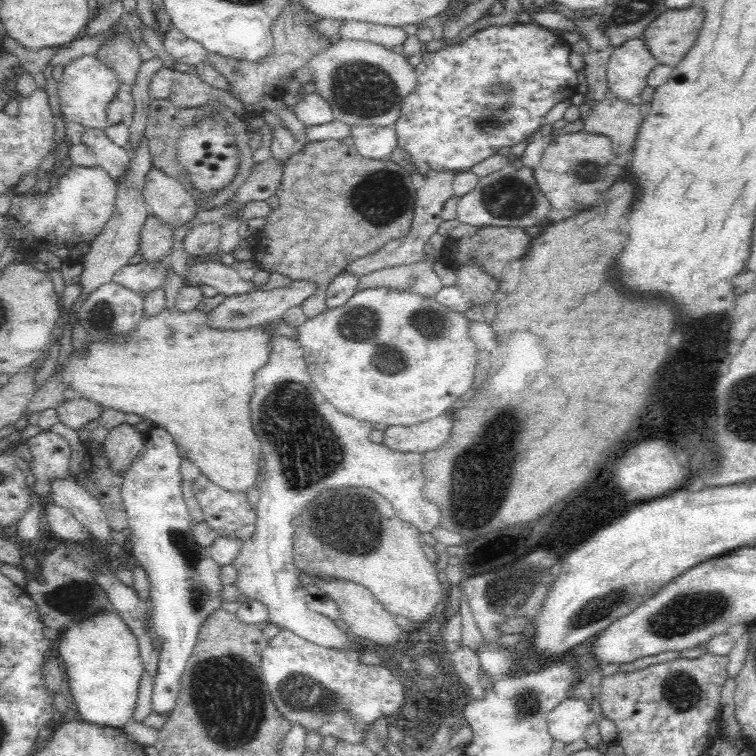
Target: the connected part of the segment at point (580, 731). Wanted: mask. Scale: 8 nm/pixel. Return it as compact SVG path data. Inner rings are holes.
M568 698L560 702L550 714L548 714L548 730L550 736L562 744L572 744L580 738L584 738L586 728L592 724L594 716L584 704L582 698Z

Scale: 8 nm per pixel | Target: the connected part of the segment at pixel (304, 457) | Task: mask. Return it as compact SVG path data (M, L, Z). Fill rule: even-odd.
M272 336L268 340L268 364L254 374L254 392L250 396L250 420L262 446L266 474L260 478L260 502L256 510L256 530L234 558L238 572L236 586L240 594L260 600L268 606L270 622L322 648L348 652L358 650L356 638L342 632L336 622L318 614L306 604L306 590L296 580L294 532L292 520L314 504L324 490L332 488L370 488L394 508L400 520L414 524L420 534L440 526L442 512L438 504L424 498L424 464L420 454L398 454L384 444L370 442L374 424L338 414L324 402L308 374L304 348L300 340Z

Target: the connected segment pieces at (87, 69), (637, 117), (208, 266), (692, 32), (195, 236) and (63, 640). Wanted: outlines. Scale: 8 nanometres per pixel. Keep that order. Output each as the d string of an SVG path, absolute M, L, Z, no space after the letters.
M80 56L76 60L72 60L64 70L62 70L62 80L58 82L58 98L60 98L60 106L62 106L62 114L68 120L80 122L86 128L100 128L106 130L110 124L106 120L108 114L108 106L112 104L112 100L116 98L116 94L122 90L124 86L120 84L116 72L98 56Z
M606 100L596 104L588 120L584 122L584 132L608 136L616 156L626 156L634 148L640 124L644 122L646 108L640 102L620 102Z
M218 260L202 262L194 268L188 266L188 280L194 286L212 286L218 294L224 296L244 296L248 292L258 292L258 286L252 280L244 280L238 276L236 266L226 266Z
M700 6L668 8L644 28L642 42L658 64L676 68L700 38L704 20L704 8Z
M200 224L190 228L182 238L182 248L188 256L208 256L218 254L222 244L222 230L216 224Z
M100 612L88 620L68 626L60 634L58 658L70 680L70 692L82 720L106 728L124 728L138 706L138 686L144 674L144 662L136 636L116 612Z

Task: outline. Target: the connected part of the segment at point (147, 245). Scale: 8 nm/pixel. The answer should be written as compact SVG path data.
M156 214L148 216L140 240L140 254L144 256L144 262L166 262L172 246L176 244L174 230L174 226L166 224Z

